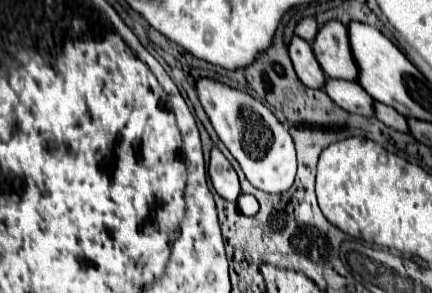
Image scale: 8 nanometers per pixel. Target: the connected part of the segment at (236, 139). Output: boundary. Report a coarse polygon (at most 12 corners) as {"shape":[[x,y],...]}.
{"shape":[[196,92],[218,138],[262,192],[296,176],[292,136],[248,92]]}

